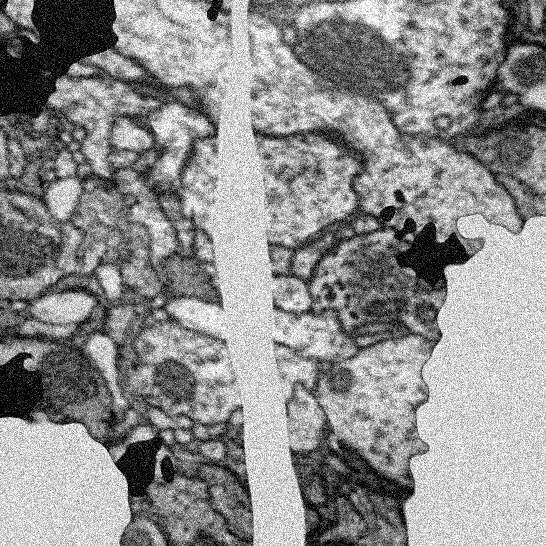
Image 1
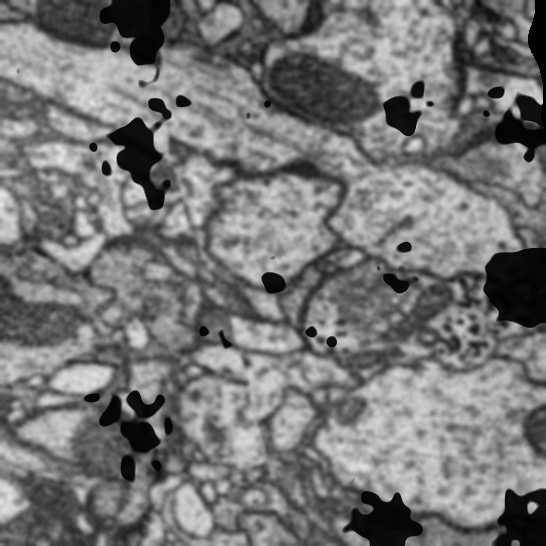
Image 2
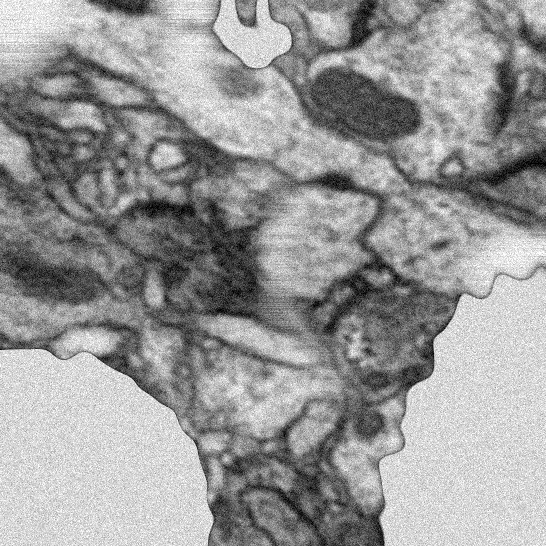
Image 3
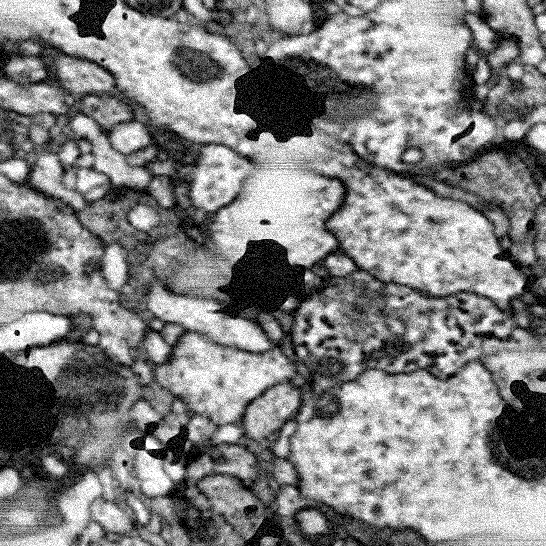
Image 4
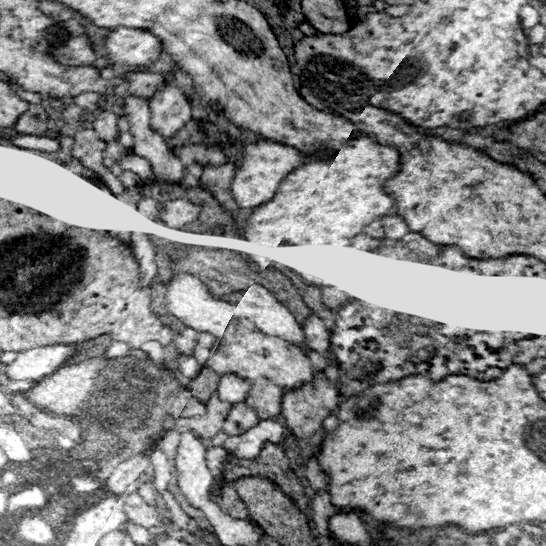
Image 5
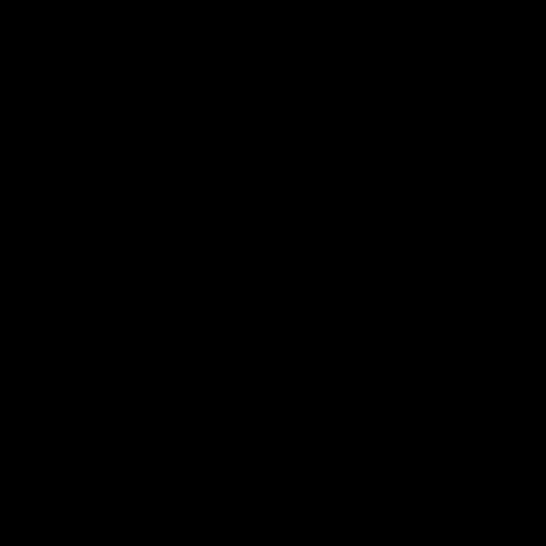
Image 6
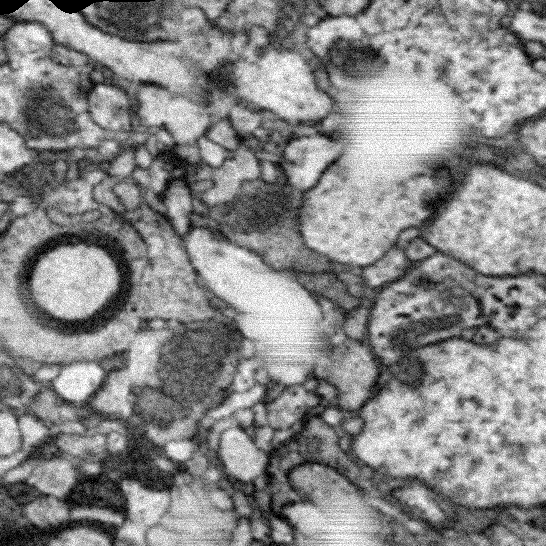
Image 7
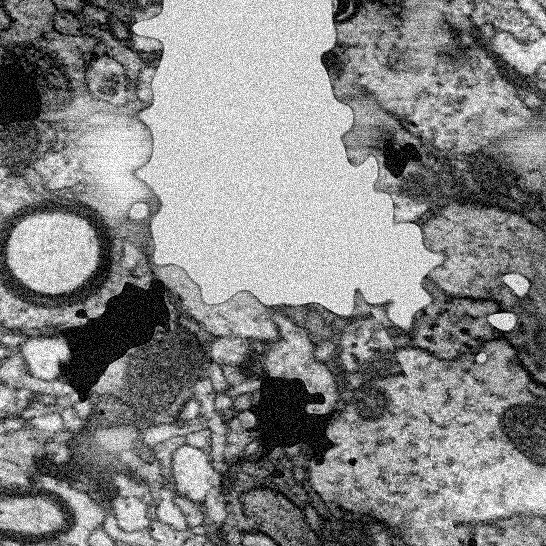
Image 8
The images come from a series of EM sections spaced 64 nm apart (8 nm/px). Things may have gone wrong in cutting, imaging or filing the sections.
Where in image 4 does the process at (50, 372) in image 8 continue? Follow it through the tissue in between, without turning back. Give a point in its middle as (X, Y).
(35, 329)

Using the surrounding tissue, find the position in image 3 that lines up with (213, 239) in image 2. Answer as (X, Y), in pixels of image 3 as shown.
(244, 246)

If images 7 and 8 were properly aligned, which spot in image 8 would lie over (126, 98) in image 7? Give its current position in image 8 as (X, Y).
(120, 73)

